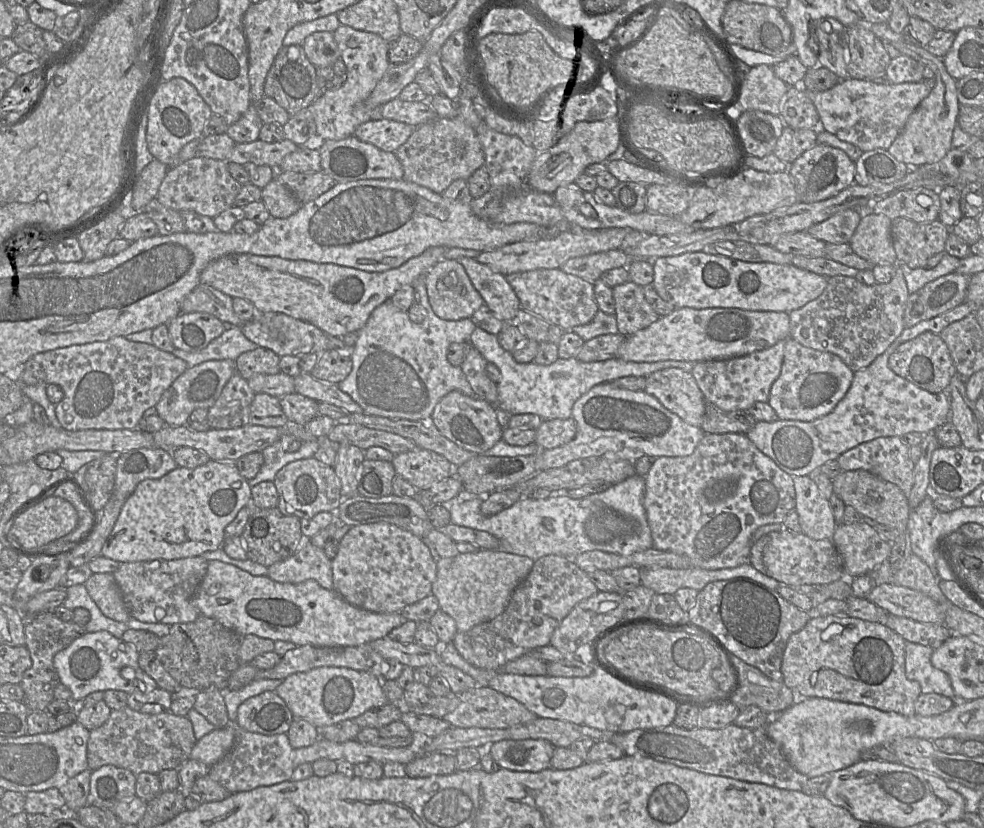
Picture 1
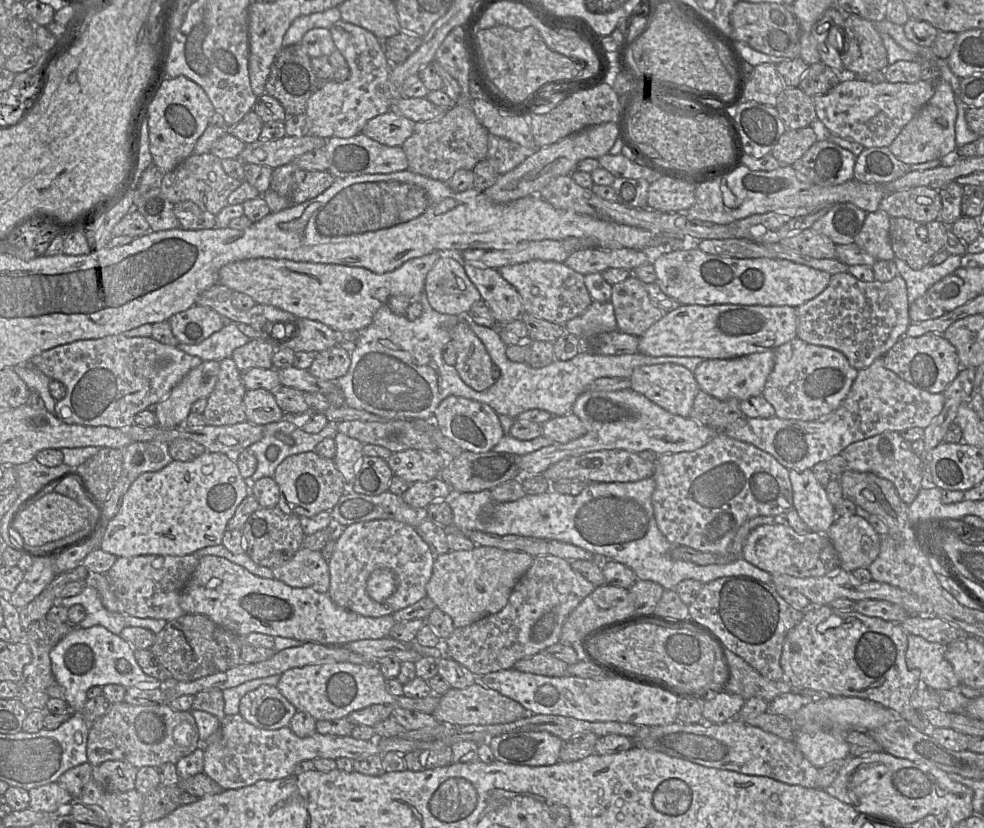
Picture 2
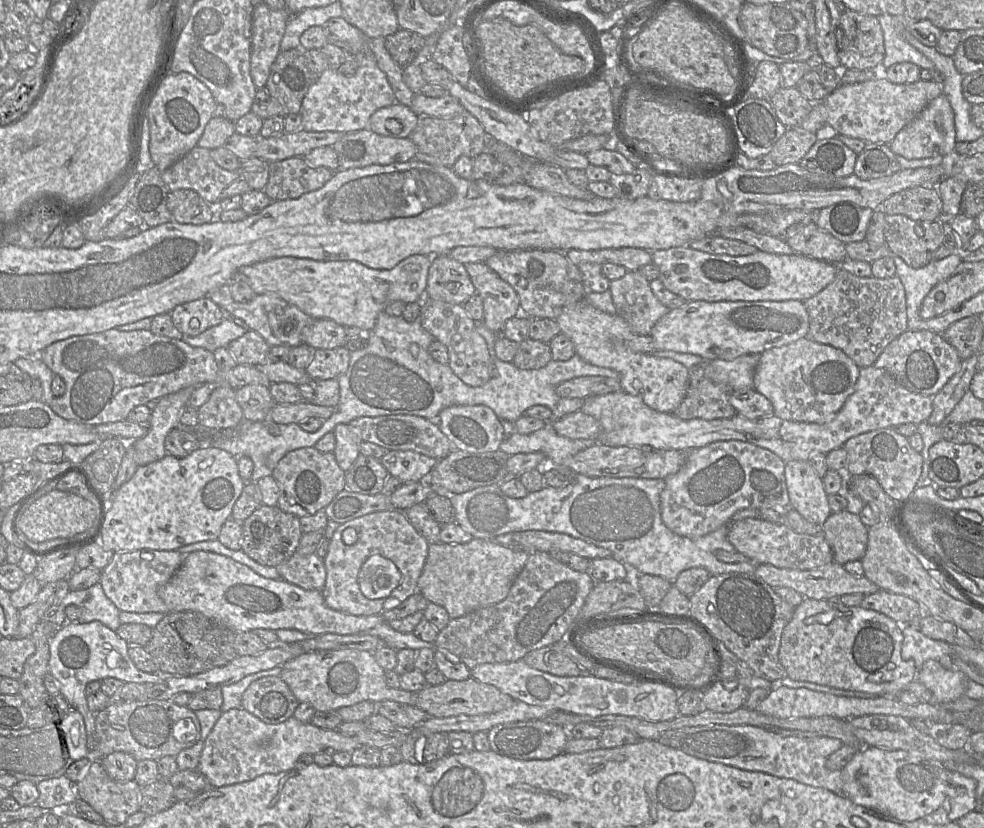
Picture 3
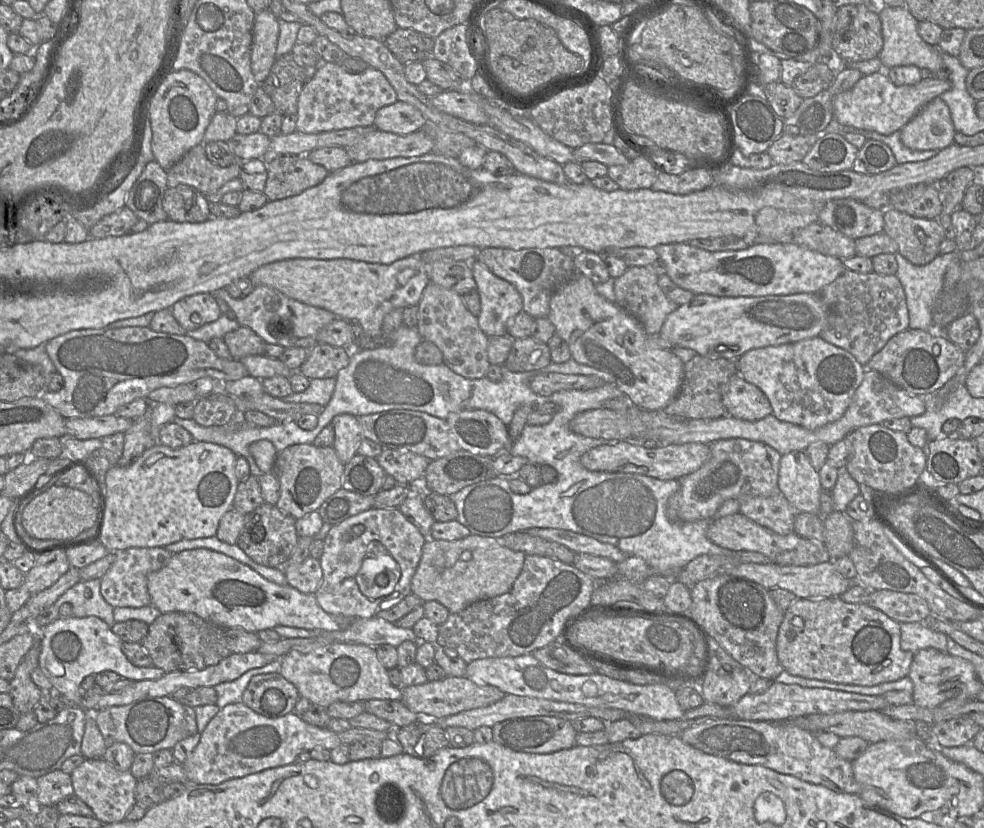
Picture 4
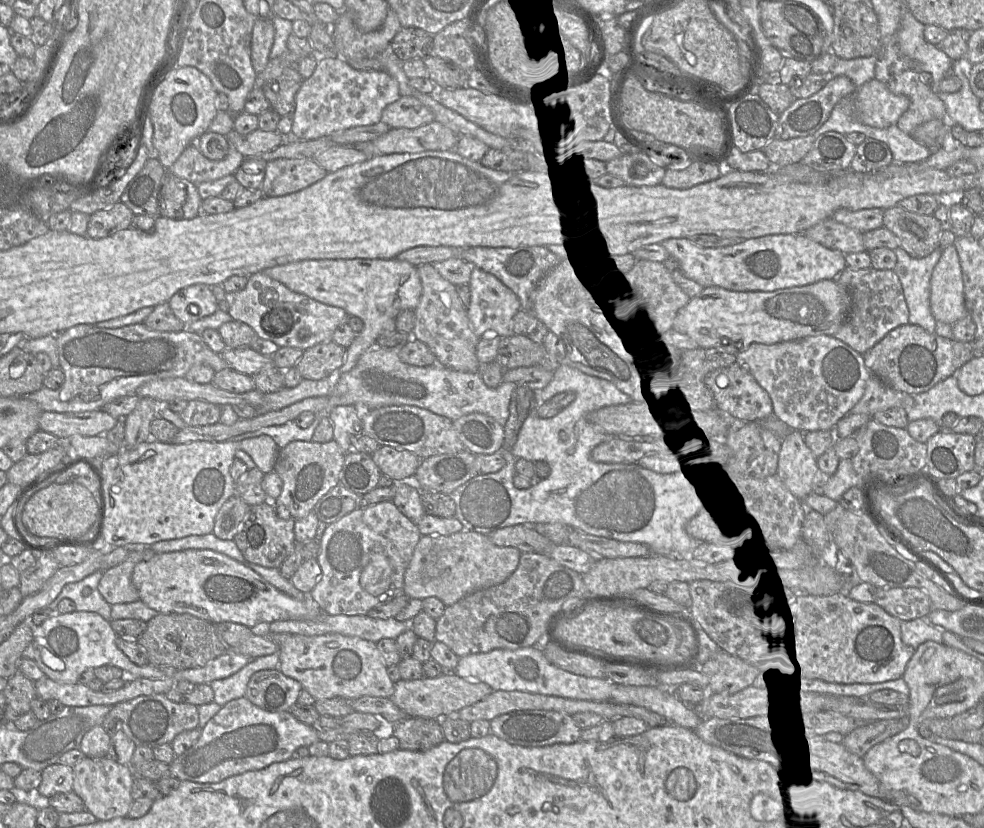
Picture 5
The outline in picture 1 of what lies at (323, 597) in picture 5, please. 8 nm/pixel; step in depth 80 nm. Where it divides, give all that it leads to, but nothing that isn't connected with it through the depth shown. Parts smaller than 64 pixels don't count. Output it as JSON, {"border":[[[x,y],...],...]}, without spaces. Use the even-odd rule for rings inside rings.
{"border":[[[389,523],[352,526],[332,559],[333,590],[355,607],[375,613],[399,612],[432,595],[437,562],[422,538]]]}

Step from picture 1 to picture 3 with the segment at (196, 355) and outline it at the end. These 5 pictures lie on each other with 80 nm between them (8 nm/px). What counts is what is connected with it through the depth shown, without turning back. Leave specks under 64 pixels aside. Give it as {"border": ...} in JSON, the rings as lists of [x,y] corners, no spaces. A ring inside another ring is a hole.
{"border":[[[223,320],[219,325],[197,336],[184,335],[182,340],[192,347],[201,347],[213,353],[217,348],[227,347],[230,342],[244,335],[245,332],[245,329],[233,321]]]}

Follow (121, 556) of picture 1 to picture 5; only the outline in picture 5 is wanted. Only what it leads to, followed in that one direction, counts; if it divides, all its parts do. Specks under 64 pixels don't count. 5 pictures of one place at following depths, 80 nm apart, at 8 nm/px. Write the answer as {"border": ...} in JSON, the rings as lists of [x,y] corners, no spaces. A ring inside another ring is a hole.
{"border":[[[149,439],[133,449],[100,459],[103,478],[105,516],[101,543],[94,548],[103,554],[127,544],[152,544],[191,535],[205,535],[214,530],[215,517],[223,503],[235,494],[235,483],[230,474],[239,442],[192,441],[185,444],[162,443]]]}

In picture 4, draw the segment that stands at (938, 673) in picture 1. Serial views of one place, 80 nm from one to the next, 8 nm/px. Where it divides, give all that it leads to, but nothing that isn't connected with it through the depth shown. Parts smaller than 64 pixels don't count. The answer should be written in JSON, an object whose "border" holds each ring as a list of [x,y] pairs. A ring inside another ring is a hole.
{"border":[[[926,621],[900,623],[900,647],[913,654],[924,648],[935,648],[947,652],[947,635],[935,632],[925,625]]]}

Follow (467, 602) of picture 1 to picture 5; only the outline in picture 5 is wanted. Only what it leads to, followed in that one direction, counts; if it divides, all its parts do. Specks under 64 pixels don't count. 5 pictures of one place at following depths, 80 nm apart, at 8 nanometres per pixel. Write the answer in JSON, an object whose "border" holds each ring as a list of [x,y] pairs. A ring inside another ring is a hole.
{"border":[[[465,529],[448,536],[422,535],[404,573],[404,592],[410,599],[423,600],[428,597],[436,597],[448,607],[471,592],[506,581],[517,569],[521,555],[522,552],[517,548],[499,547],[487,535]]]}

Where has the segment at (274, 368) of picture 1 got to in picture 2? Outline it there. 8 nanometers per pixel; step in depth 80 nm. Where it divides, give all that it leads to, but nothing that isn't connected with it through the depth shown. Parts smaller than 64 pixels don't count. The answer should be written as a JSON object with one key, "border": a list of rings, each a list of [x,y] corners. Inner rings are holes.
{"border":[[[251,339],[245,345],[236,348],[231,358],[241,373],[251,368],[271,369],[274,352],[275,348],[271,341]]]}

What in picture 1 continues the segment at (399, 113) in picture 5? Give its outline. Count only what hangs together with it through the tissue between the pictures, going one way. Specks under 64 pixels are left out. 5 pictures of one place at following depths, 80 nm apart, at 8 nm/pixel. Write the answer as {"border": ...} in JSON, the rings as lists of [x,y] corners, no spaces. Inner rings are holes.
{"border":[[[386,118],[372,119],[359,125],[354,136],[383,151],[395,153],[410,137],[414,127],[404,122]]]}

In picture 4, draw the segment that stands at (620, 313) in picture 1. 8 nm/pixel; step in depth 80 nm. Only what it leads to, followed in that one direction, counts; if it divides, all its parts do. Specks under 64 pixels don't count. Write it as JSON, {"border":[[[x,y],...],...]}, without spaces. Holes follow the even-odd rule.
{"border":[[[644,266],[628,267],[622,276],[614,280],[614,293],[617,305],[638,320],[648,335],[659,334],[667,316],[679,307],[660,288],[658,275]]]}

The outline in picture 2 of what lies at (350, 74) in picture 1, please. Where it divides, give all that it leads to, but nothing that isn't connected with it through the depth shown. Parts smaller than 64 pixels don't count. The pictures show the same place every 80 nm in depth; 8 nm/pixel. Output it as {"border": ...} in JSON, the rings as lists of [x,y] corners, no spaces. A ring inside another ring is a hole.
{"border":[[[341,19],[334,23],[329,31],[336,49],[346,59],[347,66],[350,69],[350,76],[343,82],[336,82],[332,79],[322,82],[322,86],[307,101],[305,114],[310,121],[310,135],[325,139],[332,137],[349,138],[362,133],[364,126],[370,119],[391,109],[393,92],[389,73],[392,64],[385,54],[382,40],[369,30]]]}

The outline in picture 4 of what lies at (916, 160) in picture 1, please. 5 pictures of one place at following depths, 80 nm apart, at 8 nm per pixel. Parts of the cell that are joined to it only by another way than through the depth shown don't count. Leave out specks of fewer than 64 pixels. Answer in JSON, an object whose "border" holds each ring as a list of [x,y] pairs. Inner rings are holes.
{"border":[[[939,97],[925,105],[901,130],[901,142],[916,151],[950,146],[956,133],[948,105]]]}

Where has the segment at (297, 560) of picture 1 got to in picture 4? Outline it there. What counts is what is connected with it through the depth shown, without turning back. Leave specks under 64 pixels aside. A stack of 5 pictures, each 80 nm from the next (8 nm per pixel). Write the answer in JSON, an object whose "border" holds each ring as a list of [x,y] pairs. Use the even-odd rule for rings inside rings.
{"border":[[[311,556],[299,564],[286,563],[282,570],[288,584],[305,594],[314,594],[323,578],[320,561]]]}

